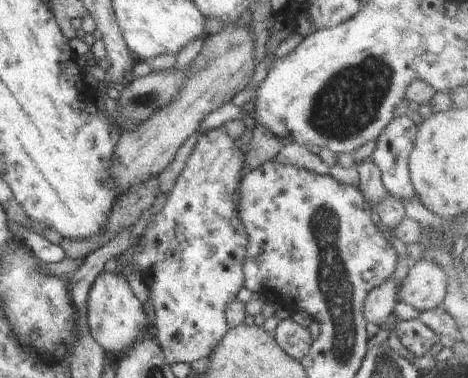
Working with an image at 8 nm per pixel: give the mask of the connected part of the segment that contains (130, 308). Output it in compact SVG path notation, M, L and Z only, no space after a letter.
M102 271L91 284L87 298L88 328L92 338L108 352L125 351L131 342L148 327L148 316L128 281L117 273Z

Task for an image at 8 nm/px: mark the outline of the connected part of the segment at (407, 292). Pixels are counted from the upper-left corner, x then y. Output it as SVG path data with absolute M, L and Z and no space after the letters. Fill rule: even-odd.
M418 260L411 264L407 276L397 290L399 302L414 306L416 310L434 310L441 306L447 291L444 270L430 261Z

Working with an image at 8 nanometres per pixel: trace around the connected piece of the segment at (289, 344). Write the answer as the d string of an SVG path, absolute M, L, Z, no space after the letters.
M292 317L280 321L272 335L280 348L297 361L306 356L313 343L310 329L300 325Z

